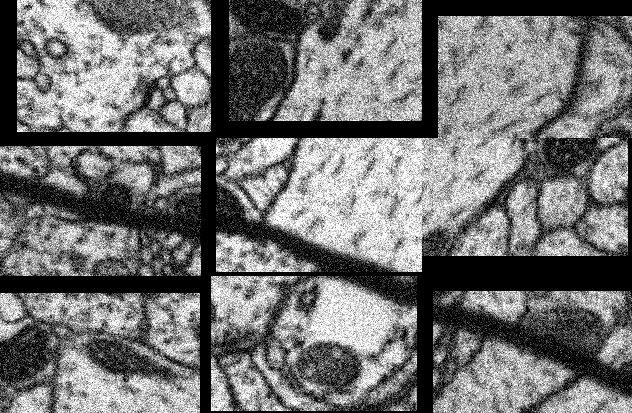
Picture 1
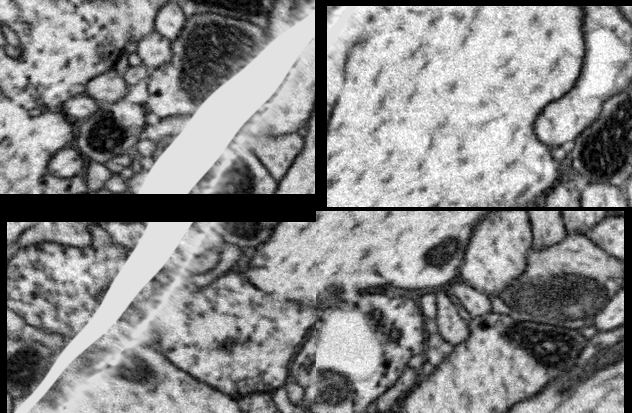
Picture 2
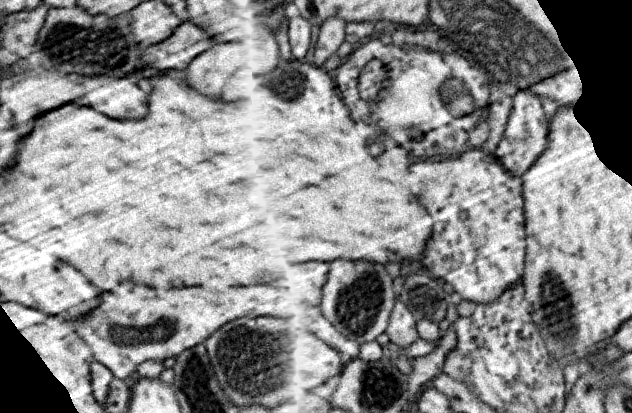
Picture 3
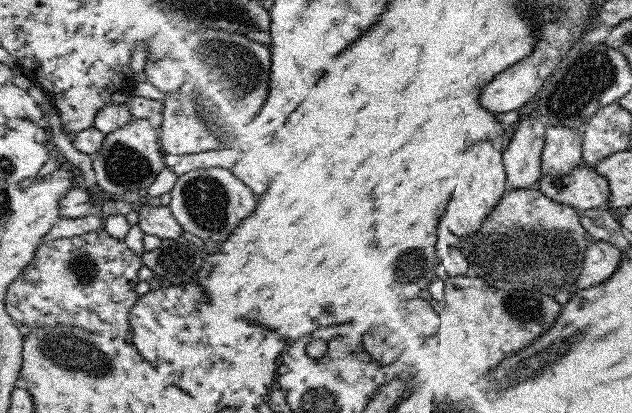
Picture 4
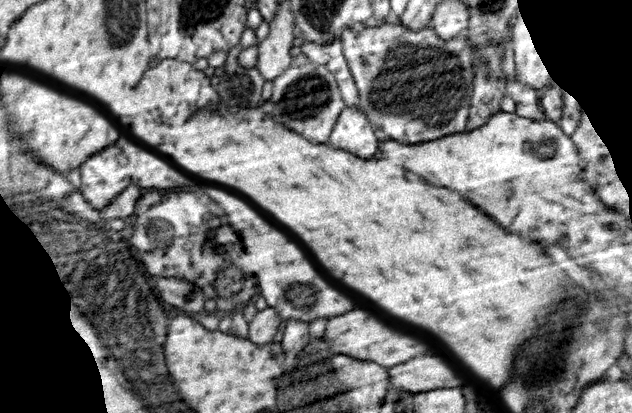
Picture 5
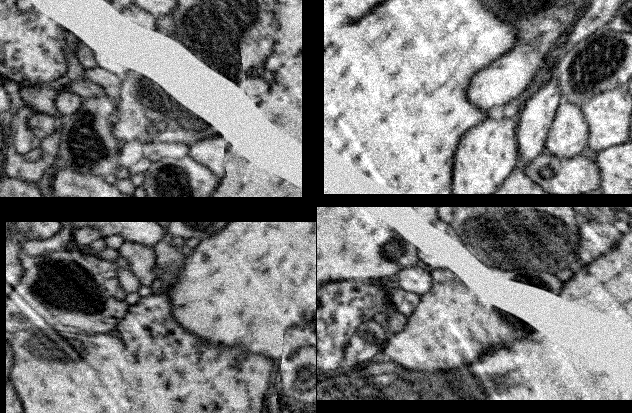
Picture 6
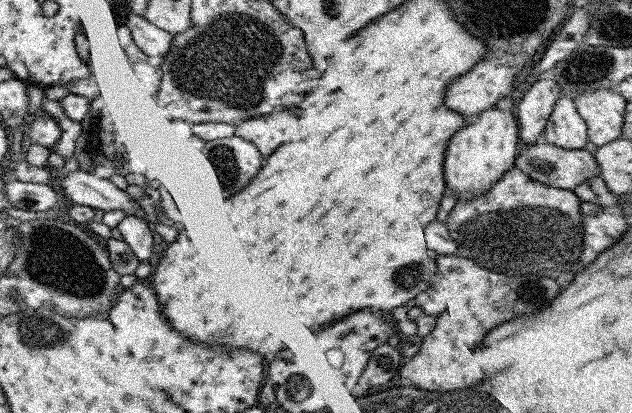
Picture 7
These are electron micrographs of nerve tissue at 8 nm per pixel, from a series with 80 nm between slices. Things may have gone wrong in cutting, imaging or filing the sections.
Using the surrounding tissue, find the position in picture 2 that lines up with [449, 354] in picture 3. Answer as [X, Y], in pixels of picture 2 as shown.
[101, 235]

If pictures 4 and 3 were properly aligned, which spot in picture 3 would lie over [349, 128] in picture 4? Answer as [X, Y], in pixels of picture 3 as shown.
[222, 232]

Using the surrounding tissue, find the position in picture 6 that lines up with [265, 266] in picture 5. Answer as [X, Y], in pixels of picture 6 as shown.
[366, 266]

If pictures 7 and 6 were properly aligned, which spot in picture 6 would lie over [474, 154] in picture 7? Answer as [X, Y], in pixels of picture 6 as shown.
[475, 150]

